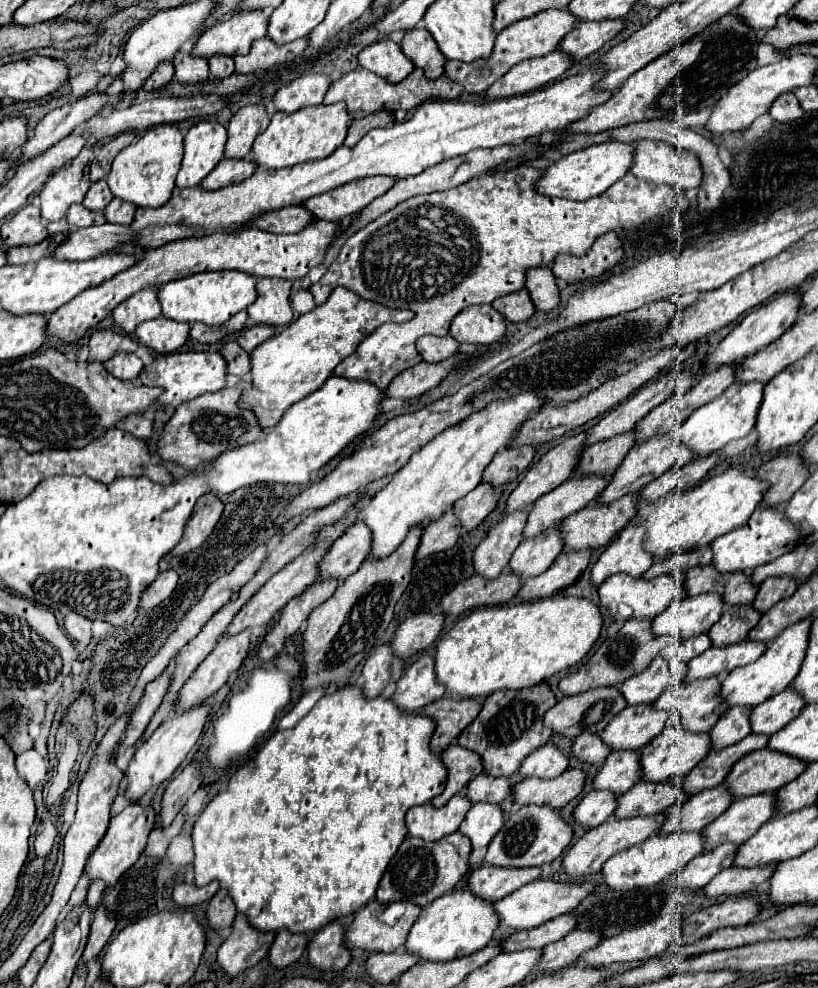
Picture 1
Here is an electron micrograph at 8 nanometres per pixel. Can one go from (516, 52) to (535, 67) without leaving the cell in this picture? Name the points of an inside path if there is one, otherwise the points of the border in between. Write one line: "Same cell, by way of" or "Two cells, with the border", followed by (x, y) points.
Two cells, with the border (490, 86), (495, 84), (516, 64), (530, 58), (545, 56), (560, 47)

